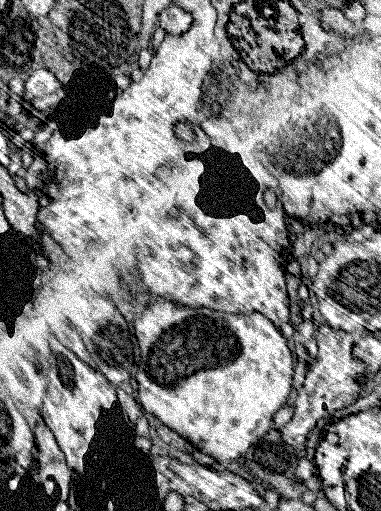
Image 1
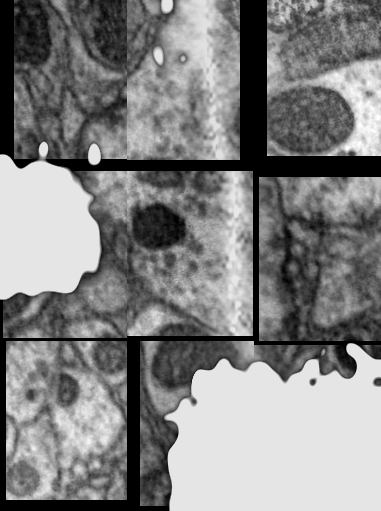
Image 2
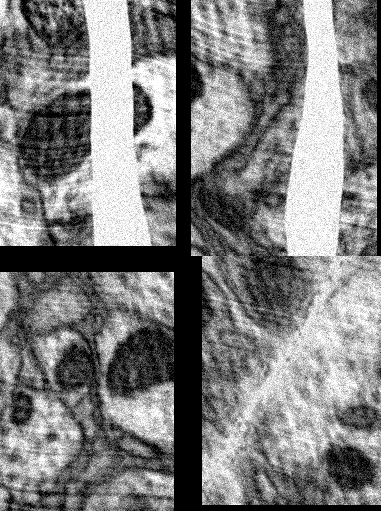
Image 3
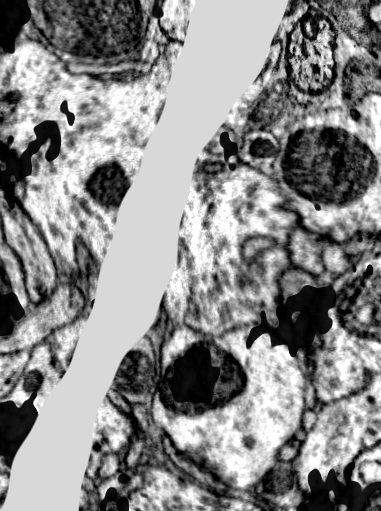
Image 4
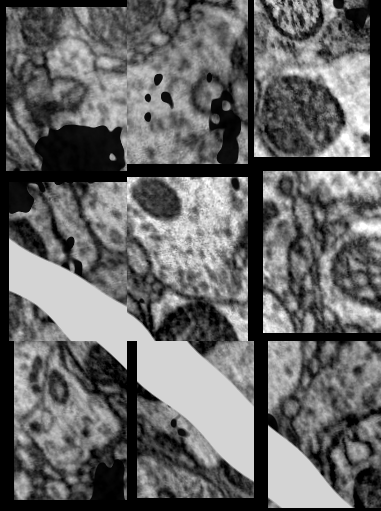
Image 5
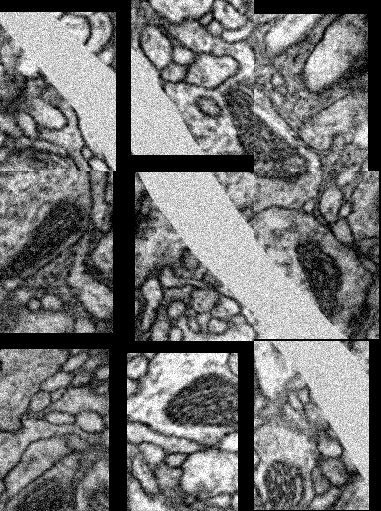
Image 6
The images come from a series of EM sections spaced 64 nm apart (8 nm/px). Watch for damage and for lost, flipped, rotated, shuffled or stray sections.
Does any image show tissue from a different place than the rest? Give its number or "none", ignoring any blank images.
6

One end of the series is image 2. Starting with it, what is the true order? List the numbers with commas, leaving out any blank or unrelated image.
2, 3, 1, 5, 4

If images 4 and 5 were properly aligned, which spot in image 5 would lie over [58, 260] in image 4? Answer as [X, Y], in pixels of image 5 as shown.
[108, 250]

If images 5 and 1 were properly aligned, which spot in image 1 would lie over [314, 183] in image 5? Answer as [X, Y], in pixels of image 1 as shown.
[297, 200]

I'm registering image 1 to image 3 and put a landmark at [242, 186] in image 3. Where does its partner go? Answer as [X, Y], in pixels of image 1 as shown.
[296, 429]

